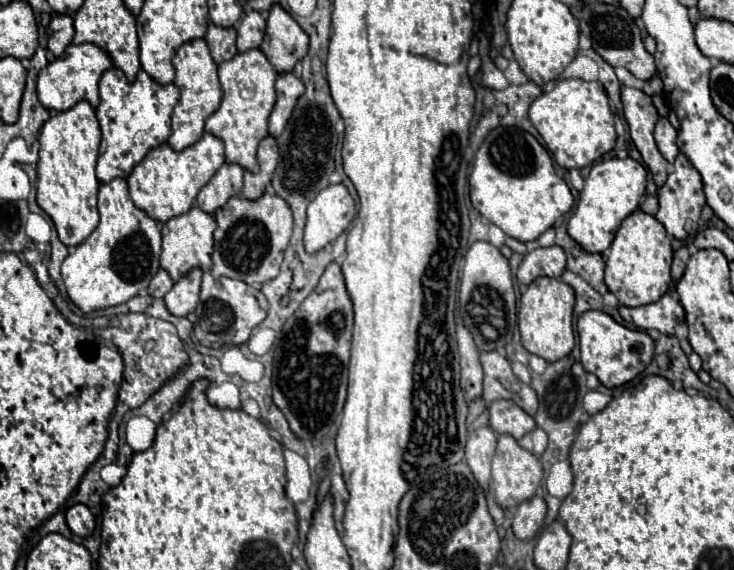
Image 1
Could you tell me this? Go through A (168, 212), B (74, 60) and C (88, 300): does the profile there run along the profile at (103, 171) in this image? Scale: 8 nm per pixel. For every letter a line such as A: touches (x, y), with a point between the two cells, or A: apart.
A: touches (144, 157)
B: touches (98, 86)
C: touches (113, 179)

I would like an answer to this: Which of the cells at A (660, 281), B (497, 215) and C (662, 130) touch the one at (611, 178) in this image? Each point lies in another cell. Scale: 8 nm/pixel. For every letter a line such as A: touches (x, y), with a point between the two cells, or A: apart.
A: touches (619, 227)
B: touches (572, 208)
C: apart

